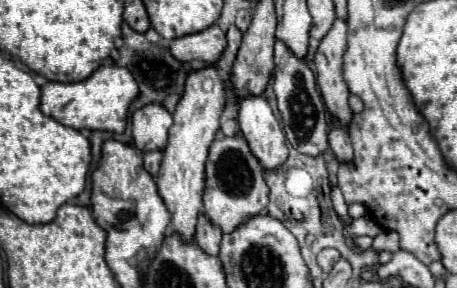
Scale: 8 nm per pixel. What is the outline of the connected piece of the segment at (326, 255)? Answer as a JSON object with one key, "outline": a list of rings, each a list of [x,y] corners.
{"outline":[[[326,248],[326,250],[322,250],[322,252],[318,254],[318,264],[320,264],[320,268],[322,268],[324,272],[330,272],[332,266],[338,262],[338,258],[340,258],[340,252],[338,252],[338,250]]]}

